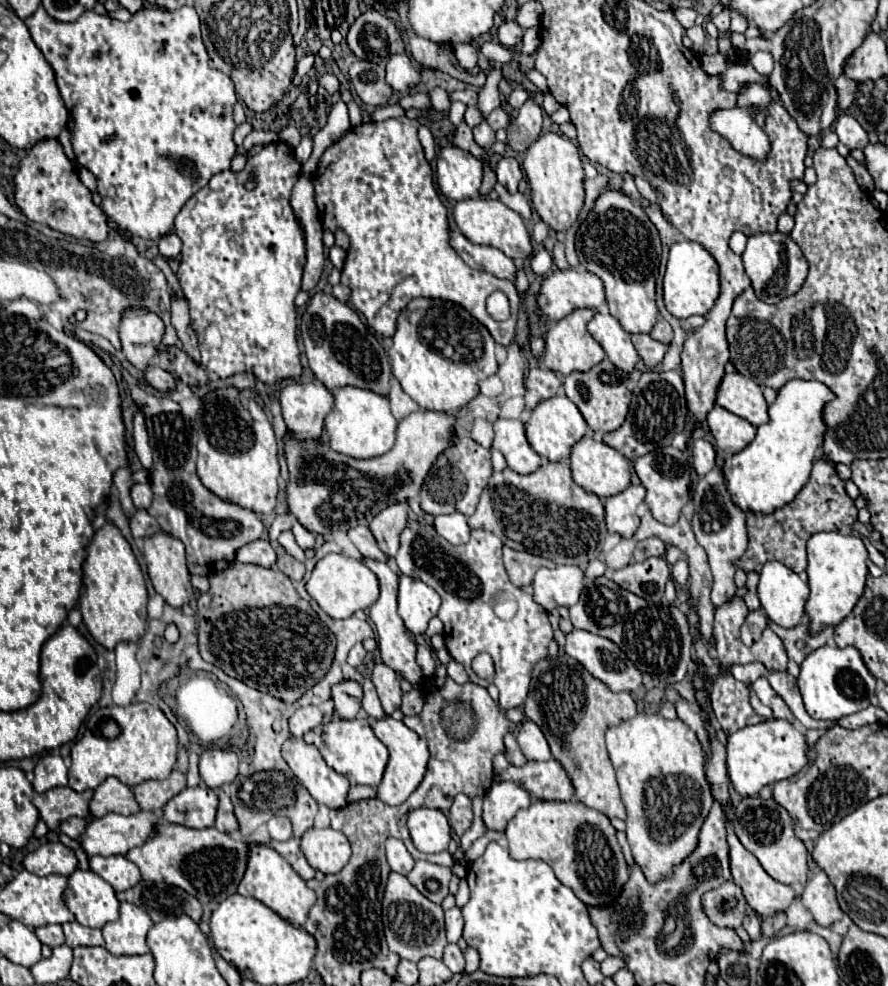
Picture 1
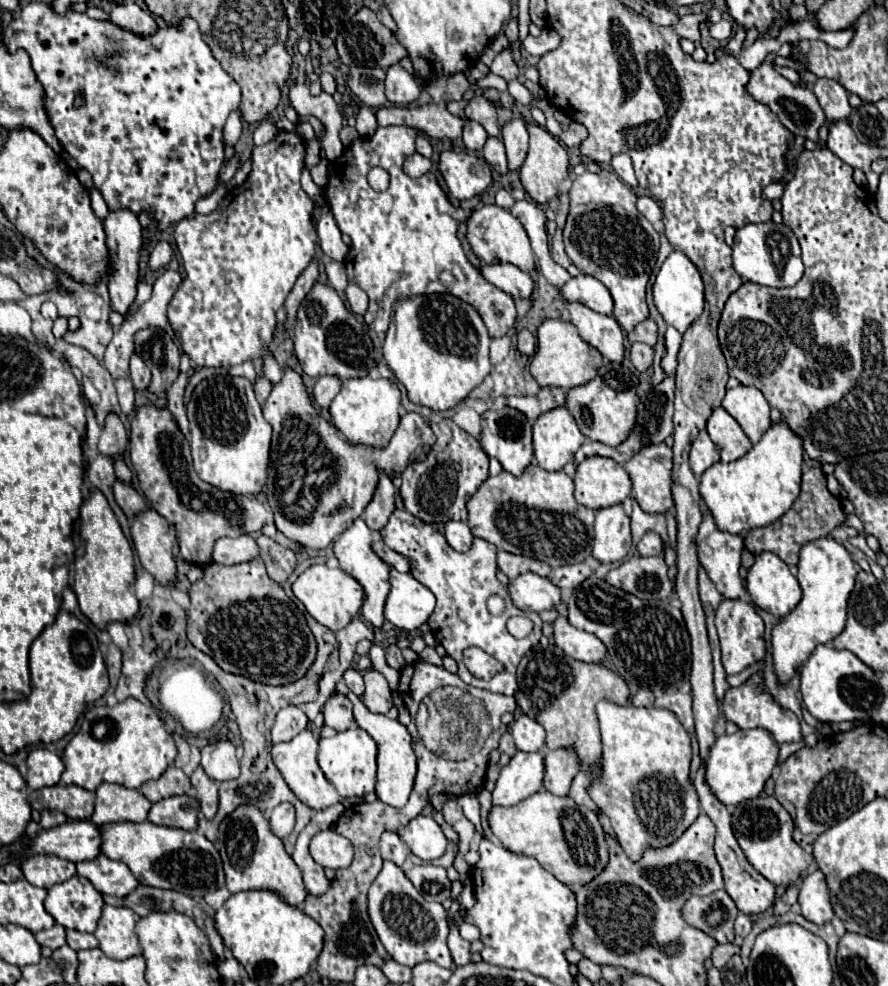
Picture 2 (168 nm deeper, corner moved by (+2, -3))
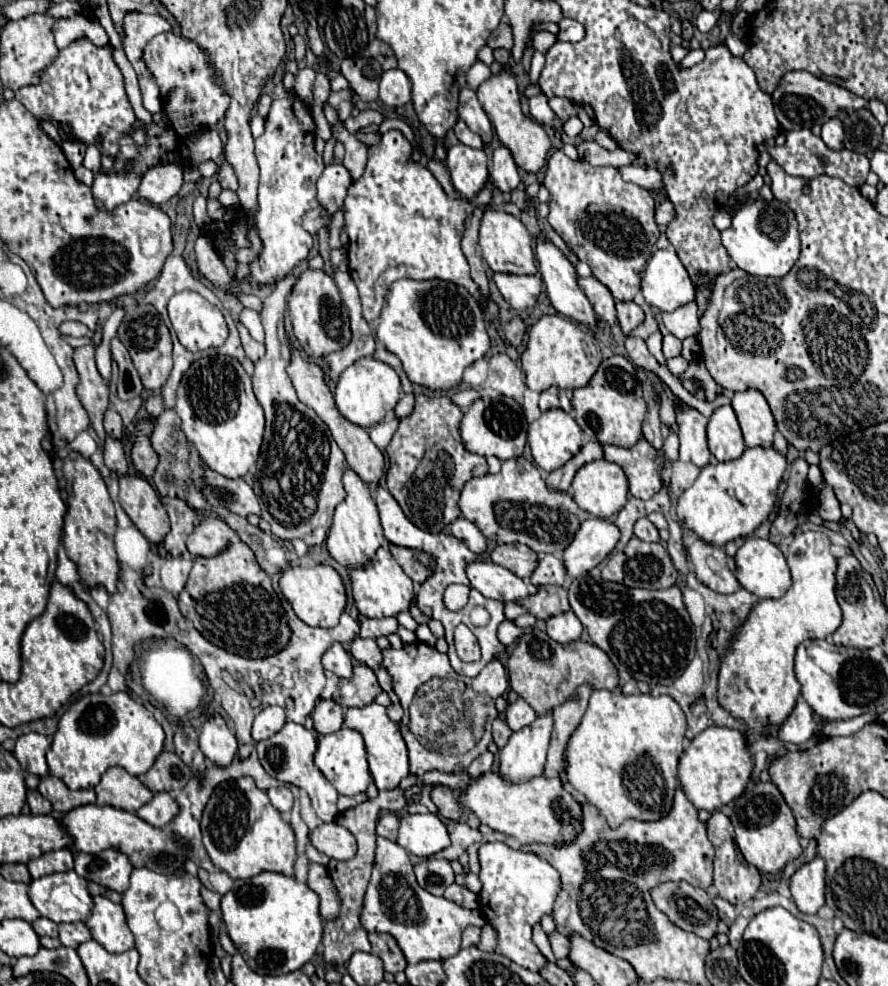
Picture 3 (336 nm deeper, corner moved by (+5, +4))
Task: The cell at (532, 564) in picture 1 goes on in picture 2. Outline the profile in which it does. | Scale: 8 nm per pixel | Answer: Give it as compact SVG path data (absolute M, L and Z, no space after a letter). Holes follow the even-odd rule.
M498 550L498 568L508 576L508 578L516 578L524 572L534 572L538 576L550 576L552 570L546 562L534 560L534 558L526 558L526 556L516 556L504 550Z

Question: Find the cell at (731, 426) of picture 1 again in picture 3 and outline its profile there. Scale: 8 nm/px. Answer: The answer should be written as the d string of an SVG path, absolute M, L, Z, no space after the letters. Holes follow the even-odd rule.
M731 405L717 407L707 425L707 441L717 461L737 459L745 451L745 441Z

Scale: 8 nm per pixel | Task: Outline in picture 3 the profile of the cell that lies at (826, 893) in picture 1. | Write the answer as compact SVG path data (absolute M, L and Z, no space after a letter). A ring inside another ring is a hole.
M817 855L813 861L801 865L797 869L797 873L791 877L789 887L791 887L791 895L793 895L793 901L799 907L799 911L807 913L807 915L815 915L825 905L825 863L823 863L823 859Z

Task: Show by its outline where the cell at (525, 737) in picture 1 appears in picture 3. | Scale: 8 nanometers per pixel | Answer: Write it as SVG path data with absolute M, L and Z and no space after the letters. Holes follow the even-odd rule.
M521 697L515 703L509 703L507 707L507 725L511 727L511 731L521 731L523 727L531 725L537 719L533 707L523 701Z

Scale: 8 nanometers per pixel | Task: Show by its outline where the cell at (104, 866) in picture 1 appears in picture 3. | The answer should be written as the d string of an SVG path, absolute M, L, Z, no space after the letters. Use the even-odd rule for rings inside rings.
M103 851L97 855L75 853L75 871L87 881L99 883L117 893L125 893L129 887L129 877L133 873L133 865L129 857L121 851Z

